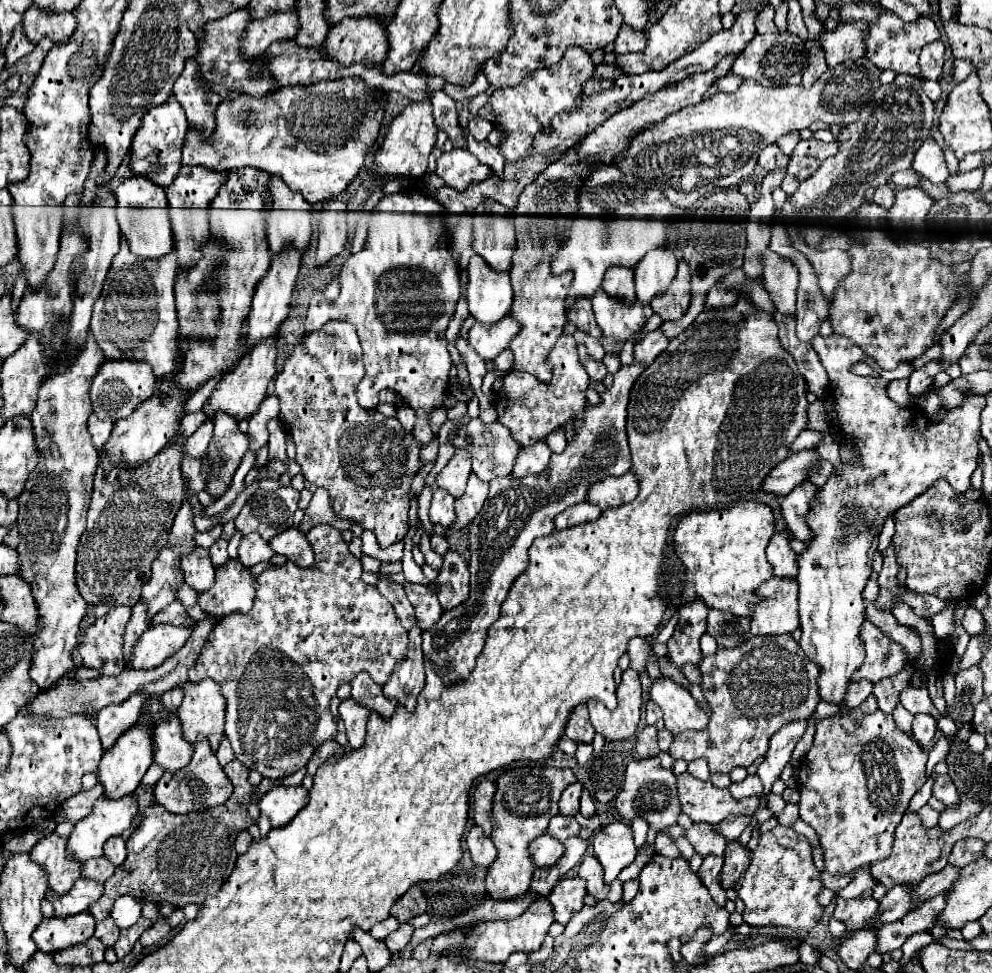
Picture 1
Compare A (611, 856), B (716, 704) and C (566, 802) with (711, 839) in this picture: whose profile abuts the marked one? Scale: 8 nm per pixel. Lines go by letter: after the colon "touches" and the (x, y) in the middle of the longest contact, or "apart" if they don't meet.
A: apart
B: apart
C: apart

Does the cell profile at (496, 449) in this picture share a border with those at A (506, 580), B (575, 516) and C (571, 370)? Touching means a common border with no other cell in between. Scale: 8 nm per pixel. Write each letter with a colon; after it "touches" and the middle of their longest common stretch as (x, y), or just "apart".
A: touches (498, 477)
B: apart
C: touches (510, 431)

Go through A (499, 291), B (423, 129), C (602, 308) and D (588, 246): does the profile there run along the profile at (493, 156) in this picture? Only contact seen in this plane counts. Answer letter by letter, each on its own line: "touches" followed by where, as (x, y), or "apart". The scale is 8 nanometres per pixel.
A: apart
B: apart
C: apart
D: apart

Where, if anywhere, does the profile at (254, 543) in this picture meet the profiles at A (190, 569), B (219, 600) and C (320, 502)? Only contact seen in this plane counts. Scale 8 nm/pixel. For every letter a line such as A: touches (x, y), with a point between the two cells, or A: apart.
A: apart
B: touches (241, 564)
C: apart

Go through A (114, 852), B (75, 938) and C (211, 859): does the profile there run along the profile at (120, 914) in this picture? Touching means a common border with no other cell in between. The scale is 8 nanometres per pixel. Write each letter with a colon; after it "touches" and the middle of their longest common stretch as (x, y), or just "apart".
A: apart
B: apart
C: touches (125, 895)

